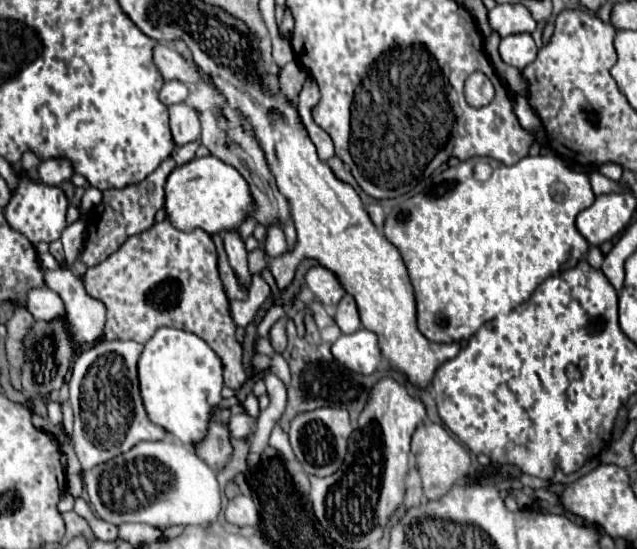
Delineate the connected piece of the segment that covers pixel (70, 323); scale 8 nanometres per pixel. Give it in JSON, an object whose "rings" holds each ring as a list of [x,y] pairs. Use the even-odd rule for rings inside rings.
{"rings":[[[89,187],[85,191],[81,199],[81,219],[77,219],[75,223],[67,225],[67,229],[63,231],[63,249],[65,249],[65,263],[67,267],[59,267],[55,270],[46,270],[44,275],[44,283],[53,291],[59,293],[59,297],[65,303],[65,317],[63,319],[55,319],[55,321],[35,321],[33,329],[29,331],[27,339],[25,339],[25,363],[21,369],[21,381],[23,381],[23,391],[39,395],[39,393],[51,393],[55,389],[59,389],[69,373],[71,361],[73,361],[73,349],[93,343],[103,335],[103,327],[105,327],[105,307],[103,303],[99,303],[99,299],[87,295],[83,281],[71,271],[75,259],[79,257],[79,251],[83,247],[83,231],[85,231],[85,219],[87,213],[102,202],[102,192],[95,187]]]}

